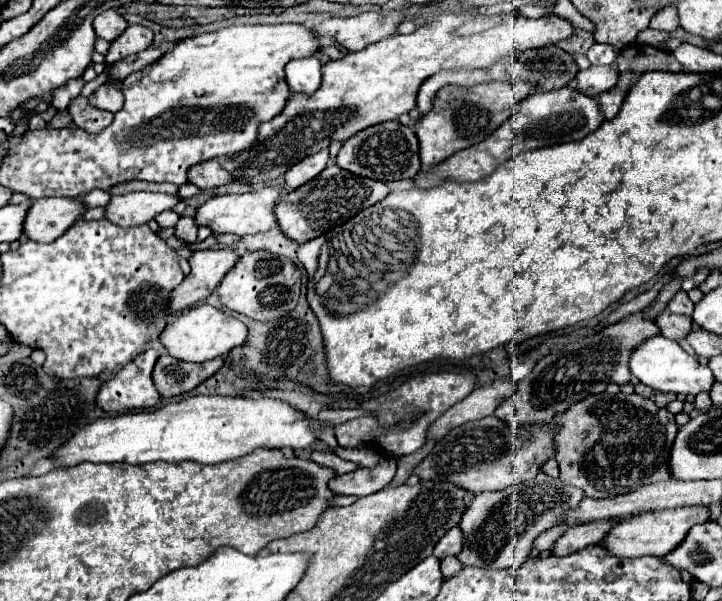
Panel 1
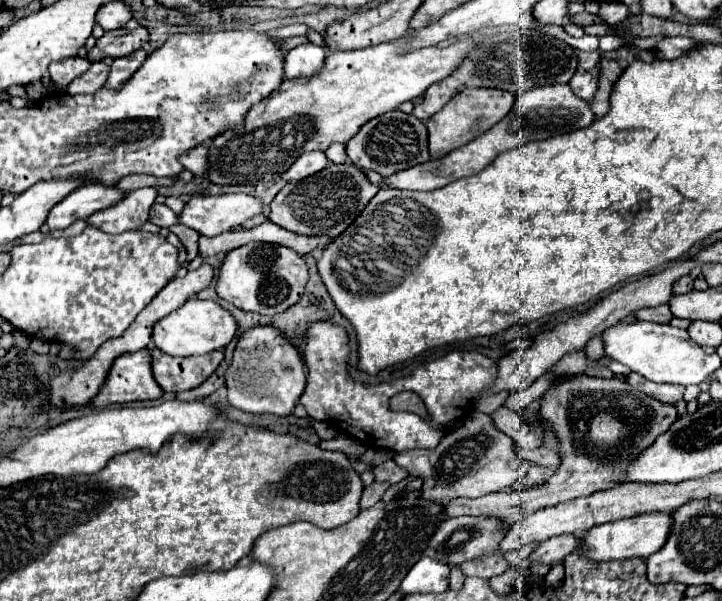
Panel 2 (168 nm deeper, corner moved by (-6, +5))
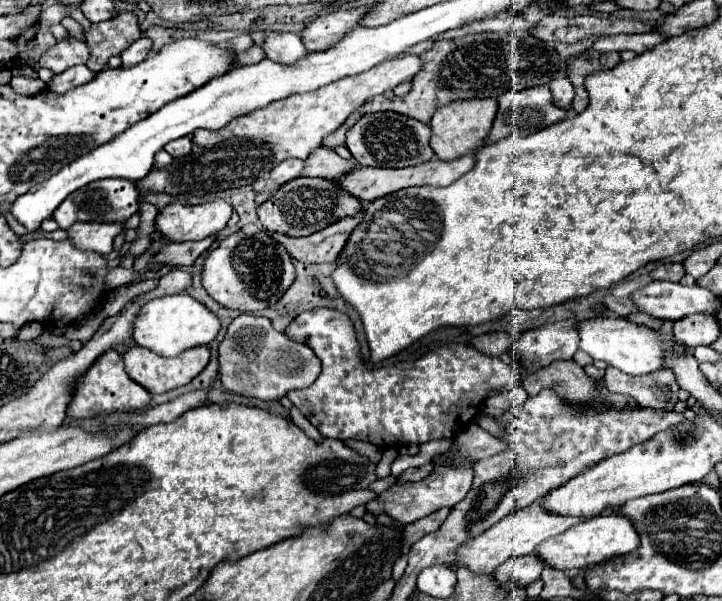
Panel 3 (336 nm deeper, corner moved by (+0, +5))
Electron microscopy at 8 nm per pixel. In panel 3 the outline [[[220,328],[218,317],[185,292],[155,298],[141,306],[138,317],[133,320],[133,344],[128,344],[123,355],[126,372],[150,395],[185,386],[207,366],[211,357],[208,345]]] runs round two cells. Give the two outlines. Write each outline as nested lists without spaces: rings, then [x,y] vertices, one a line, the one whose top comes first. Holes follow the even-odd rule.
[[[182,292],[178,295],[155,298],[141,306],[133,320],[133,344],[152,350],[161,356],[174,357],[195,346],[208,346],[221,328],[218,317],[201,302]]]
[[[128,344],[127,351],[123,355],[123,362],[127,374],[134,379],[134,382],[146,388],[150,395],[159,395],[190,383],[204,370],[210,357],[211,352],[208,346],[195,346],[181,352],[178,356],[166,357],[155,354],[148,348]]]

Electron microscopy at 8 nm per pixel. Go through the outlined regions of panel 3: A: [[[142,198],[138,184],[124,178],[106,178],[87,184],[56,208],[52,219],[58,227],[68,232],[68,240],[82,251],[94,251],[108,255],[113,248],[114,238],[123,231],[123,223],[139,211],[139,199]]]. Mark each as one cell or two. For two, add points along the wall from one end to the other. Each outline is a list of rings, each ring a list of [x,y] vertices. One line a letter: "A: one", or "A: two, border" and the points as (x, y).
A: two, border (122, 223), (118, 221), (76, 221), (66, 230)

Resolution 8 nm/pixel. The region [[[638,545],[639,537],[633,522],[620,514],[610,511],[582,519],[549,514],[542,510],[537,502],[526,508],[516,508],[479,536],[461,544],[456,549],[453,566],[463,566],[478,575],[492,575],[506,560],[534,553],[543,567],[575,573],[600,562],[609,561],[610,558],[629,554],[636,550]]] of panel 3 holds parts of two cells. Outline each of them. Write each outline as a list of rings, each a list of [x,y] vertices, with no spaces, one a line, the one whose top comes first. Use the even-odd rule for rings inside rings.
[[[538,502],[530,504],[526,508],[516,508],[515,511],[502,518],[500,522],[496,522],[479,536],[470,538],[470,540],[461,544],[456,549],[453,566],[463,566],[478,575],[492,575],[494,570],[497,570],[498,566],[504,564],[506,560],[533,553],[534,548],[548,538],[558,536],[567,528],[571,528],[571,526],[582,521],[582,518],[549,514],[549,512],[542,510]]]
[[[612,511],[602,515],[583,519],[577,525],[567,528],[562,534],[548,538],[541,545],[534,548],[534,556],[542,562],[543,567],[556,570],[577,572],[586,568],[609,561],[613,557],[621,557],[636,550],[639,545],[637,530],[633,522],[620,514]]]

